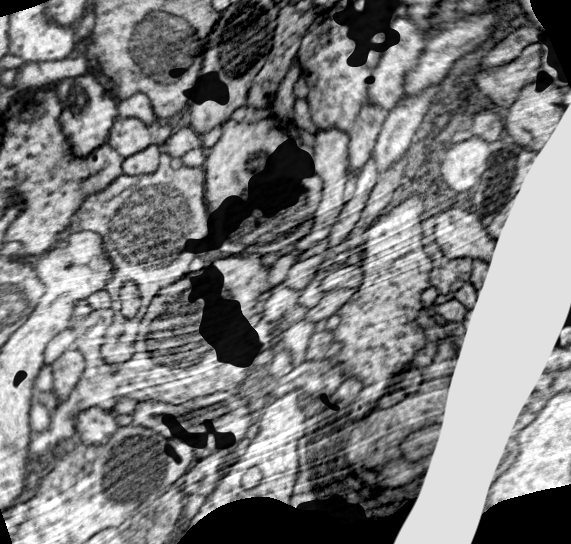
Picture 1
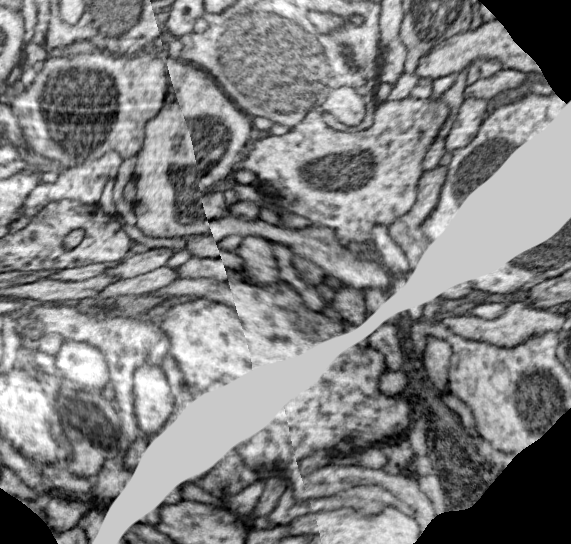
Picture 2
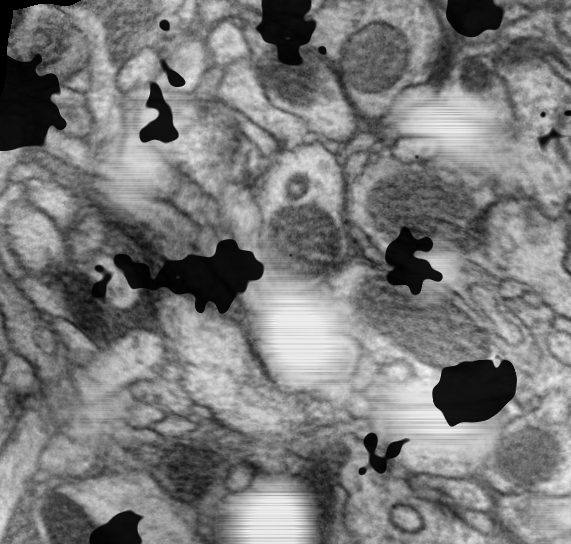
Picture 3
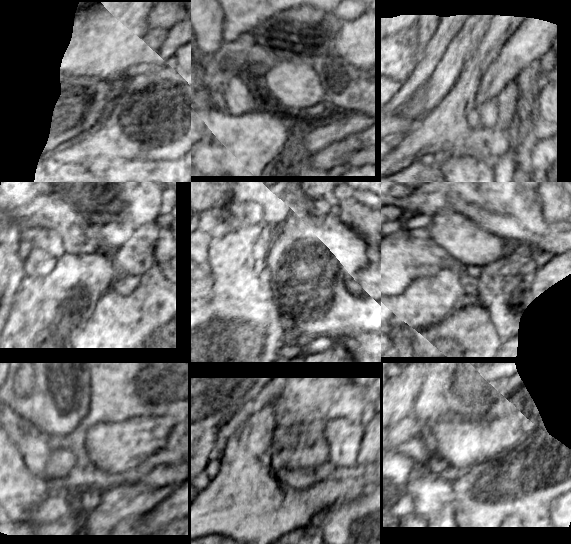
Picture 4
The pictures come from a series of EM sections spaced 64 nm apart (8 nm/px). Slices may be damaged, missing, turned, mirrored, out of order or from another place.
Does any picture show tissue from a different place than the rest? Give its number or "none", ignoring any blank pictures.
none

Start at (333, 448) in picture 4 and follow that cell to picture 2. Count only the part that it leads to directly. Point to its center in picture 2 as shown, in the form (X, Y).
(217, 0)

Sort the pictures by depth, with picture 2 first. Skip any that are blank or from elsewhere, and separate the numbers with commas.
2, 1, 3, 4

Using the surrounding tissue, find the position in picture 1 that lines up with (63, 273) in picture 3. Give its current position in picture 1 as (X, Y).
(518, 146)

